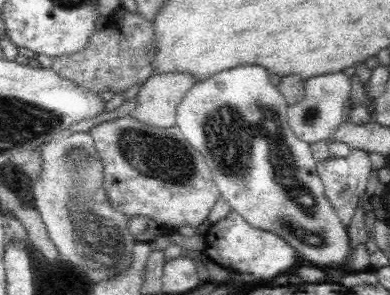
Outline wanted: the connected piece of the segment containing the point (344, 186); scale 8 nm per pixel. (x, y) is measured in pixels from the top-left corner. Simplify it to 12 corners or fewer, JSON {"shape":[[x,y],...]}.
{"shape":[[351,150],[316,166],[324,194],[348,227],[366,192],[370,155]]}

